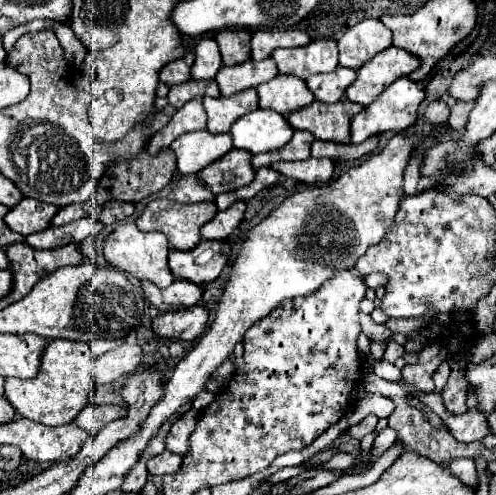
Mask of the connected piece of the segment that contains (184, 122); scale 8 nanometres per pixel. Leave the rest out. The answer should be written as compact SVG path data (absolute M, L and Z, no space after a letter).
M196 97L192 101L188 101L184 107L180 107L174 117L170 119L170 123L158 131L154 137L150 137L146 151L150 155L156 155L158 149L170 147L170 143L190 131L198 131L198 129L206 129L206 111L202 105L202 99Z

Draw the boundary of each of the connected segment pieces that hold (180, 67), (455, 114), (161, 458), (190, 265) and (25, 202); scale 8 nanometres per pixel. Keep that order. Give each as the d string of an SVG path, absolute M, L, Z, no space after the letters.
M186 53L186 55L180 57L178 61L168 63L168 65L162 67L162 71L160 71L160 81L166 83L168 87L188 81L188 79L190 79L190 67L192 67L192 63L194 63L194 53Z
M458 101L454 107L452 107L452 113L450 113L450 119L448 119L448 125L452 127L452 129L456 129L456 131L460 131L464 125L466 125L466 121L468 121L468 115L470 115L470 111L474 109L474 101L468 101L468 103L462 103L462 101Z
M166 449L148 461L148 471L150 471L150 475L162 477L168 473L176 473L180 469L180 465L182 465L182 455L176 455Z
M202 241L192 251L170 251L168 261L176 279L186 279L198 285L214 281L222 269L228 265L230 245L226 241Z
M22 199L16 207L12 207L6 215L6 225L20 233L20 235L30 235L30 233L38 233L50 227L52 217L58 213L60 209L56 205L48 205L48 203L38 203L36 199Z

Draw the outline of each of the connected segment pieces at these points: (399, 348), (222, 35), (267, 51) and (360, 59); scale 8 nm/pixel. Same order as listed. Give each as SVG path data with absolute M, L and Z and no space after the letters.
M388 343L388 349L386 349L386 353L384 353L384 359L386 361L390 361L390 363L394 363L398 357L402 357L406 353L406 349L404 349L404 345L398 345L398 343Z
M246 29L218 31L214 39L220 47L224 65L238 65L250 59L250 31Z
M262 29L262 31L254 31L252 35L252 59L260 61L272 55L274 49L278 47L270 47L270 45L308 45L310 37L302 31L270 31L270 29Z
M366 19L350 27L340 39L340 65L360 69L376 53L392 47L392 31L378 19Z

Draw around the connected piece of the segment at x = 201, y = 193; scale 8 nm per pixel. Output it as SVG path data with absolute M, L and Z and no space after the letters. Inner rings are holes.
M182 175L176 179L172 197L178 203L202 203L202 201L214 201L216 197L210 193L210 189L198 179L198 175Z

